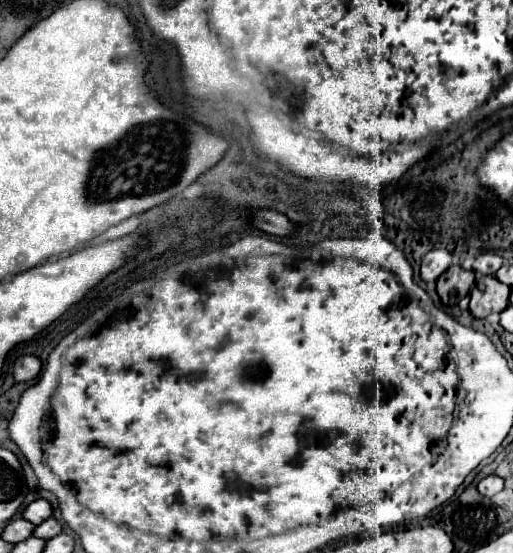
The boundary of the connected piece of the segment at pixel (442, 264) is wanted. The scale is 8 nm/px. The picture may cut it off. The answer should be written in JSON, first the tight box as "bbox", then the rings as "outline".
{"bbox":[421,249,453,285],"outline":[[[445,249],[429,251],[421,261],[421,279],[427,285],[433,285],[437,281],[437,277],[451,267],[451,263],[453,263],[453,257],[449,251],[445,251]]]}

